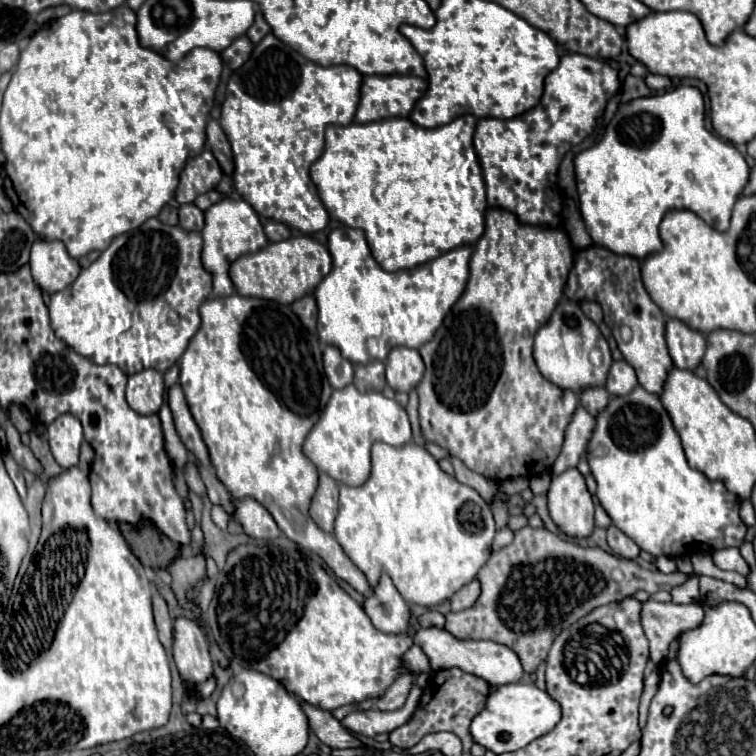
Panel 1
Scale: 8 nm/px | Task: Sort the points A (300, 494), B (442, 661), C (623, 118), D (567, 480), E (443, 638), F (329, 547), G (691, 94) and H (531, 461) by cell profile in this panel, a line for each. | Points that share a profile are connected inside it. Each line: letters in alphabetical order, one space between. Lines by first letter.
A F
B E
C G
D
H

